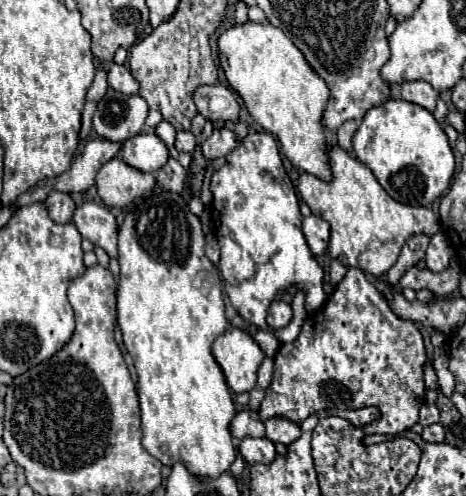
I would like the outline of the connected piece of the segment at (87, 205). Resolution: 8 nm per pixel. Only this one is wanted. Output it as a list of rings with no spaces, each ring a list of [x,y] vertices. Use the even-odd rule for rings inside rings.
[[[83,202],[75,210],[73,224],[81,232],[83,238],[91,240],[95,246],[101,246],[111,258],[117,258],[117,218],[113,212],[105,206],[99,206],[95,202]]]

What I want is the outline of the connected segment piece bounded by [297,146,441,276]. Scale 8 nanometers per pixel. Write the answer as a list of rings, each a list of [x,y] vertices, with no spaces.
[[[331,146],[329,162],[333,170],[331,182],[323,182],[301,172],[297,188],[311,212],[331,224],[329,254],[347,268],[357,266],[367,274],[383,276],[397,262],[401,246],[409,236],[419,232],[433,236],[441,230],[439,216],[433,214],[431,208],[413,208],[409,204],[395,202],[377,182],[373,172],[339,146]]]

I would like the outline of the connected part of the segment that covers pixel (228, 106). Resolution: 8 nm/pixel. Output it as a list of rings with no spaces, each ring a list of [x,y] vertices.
[[[223,84],[197,88],[197,92],[193,94],[193,102],[197,104],[197,110],[211,122],[215,122],[215,120],[241,122],[239,104],[237,104],[233,92]]]

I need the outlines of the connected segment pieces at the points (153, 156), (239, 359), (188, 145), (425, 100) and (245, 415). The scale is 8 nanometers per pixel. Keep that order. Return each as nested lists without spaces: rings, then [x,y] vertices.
[[[141,132],[121,144],[121,158],[135,170],[157,172],[167,162],[169,154],[155,132]]]
[[[225,330],[213,344],[213,356],[223,368],[233,394],[253,390],[257,384],[257,370],[265,354],[245,330]]]
[[[177,132],[177,140],[175,140],[175,148],[177,152],[193,152],[197,146],[197,140],[191,132]]]
[[[415,80],[415,82],[403,82],[401,84],[401,98],[413,104],[423,106],[425,110],[433,112],[435,110],[435,100],[437,100],[437,92],[433,90],[433,86],[425,80]]]
[[[243,410],[239,412],[233,422],[231,422],[231,434],[239,440],[243,440],[245,436],[253,436],[253,438],[263,438],[265,436],[265,426],[259,418],[257,412],[253,410]]]

